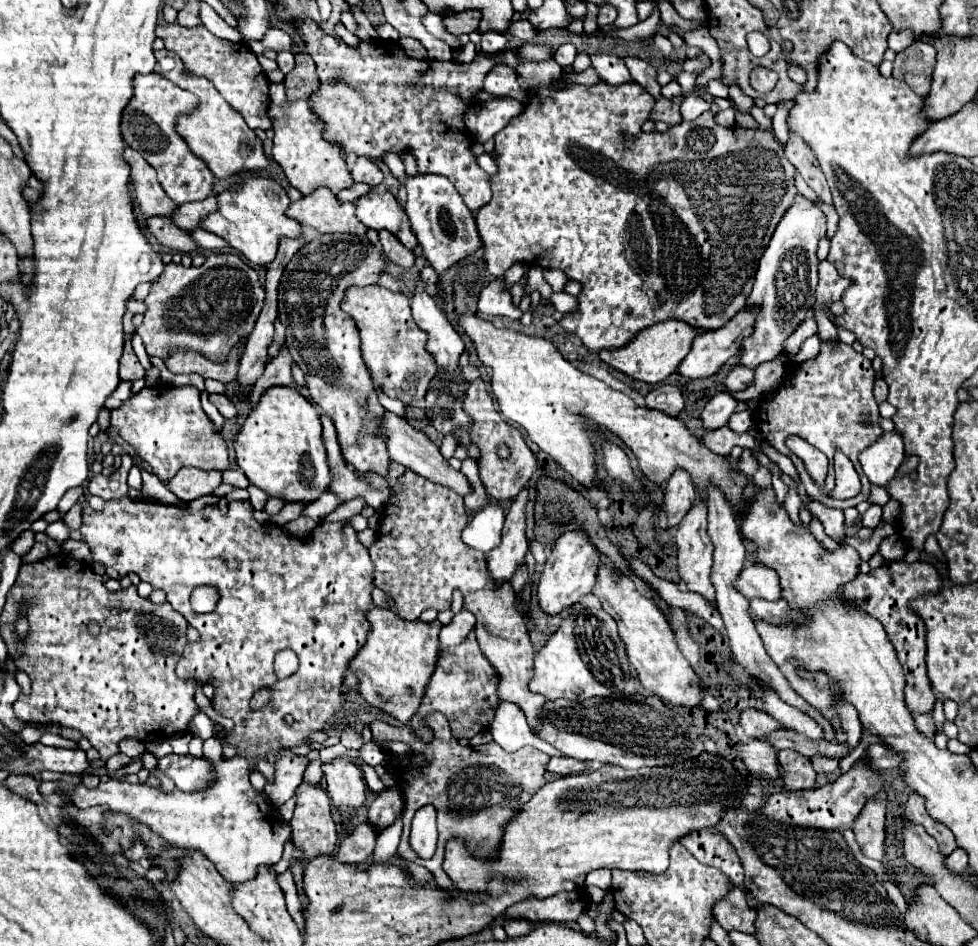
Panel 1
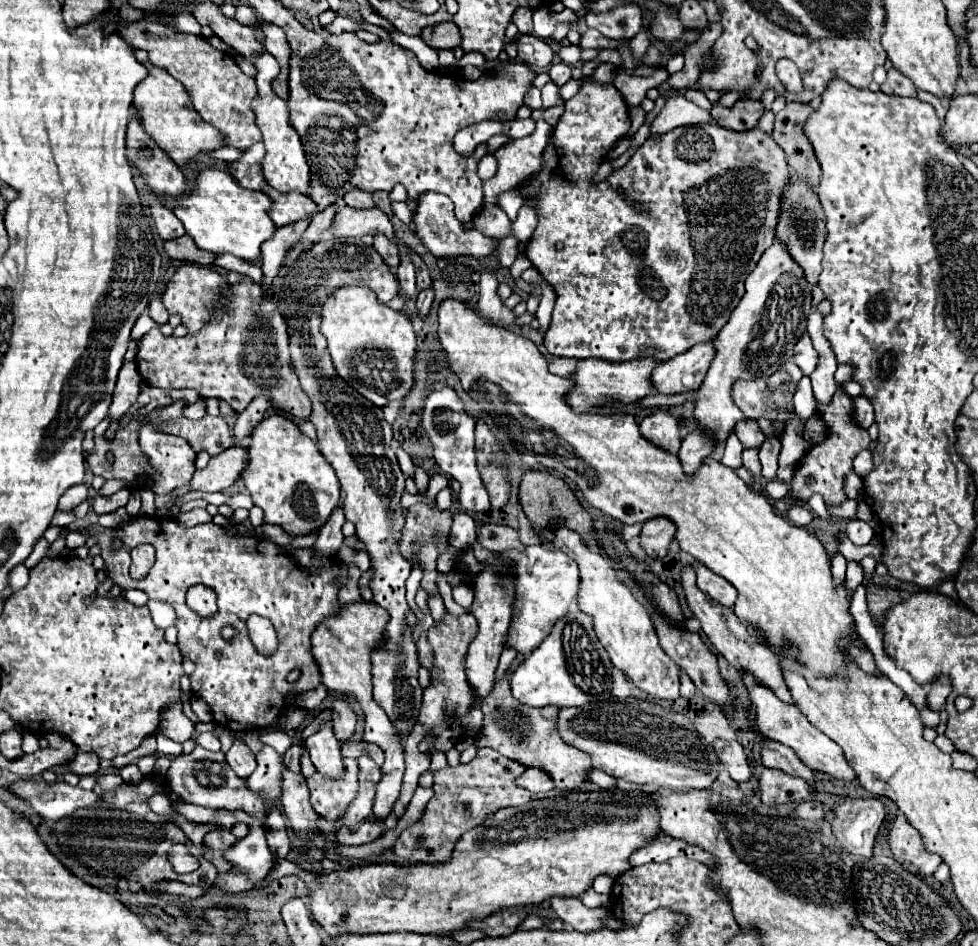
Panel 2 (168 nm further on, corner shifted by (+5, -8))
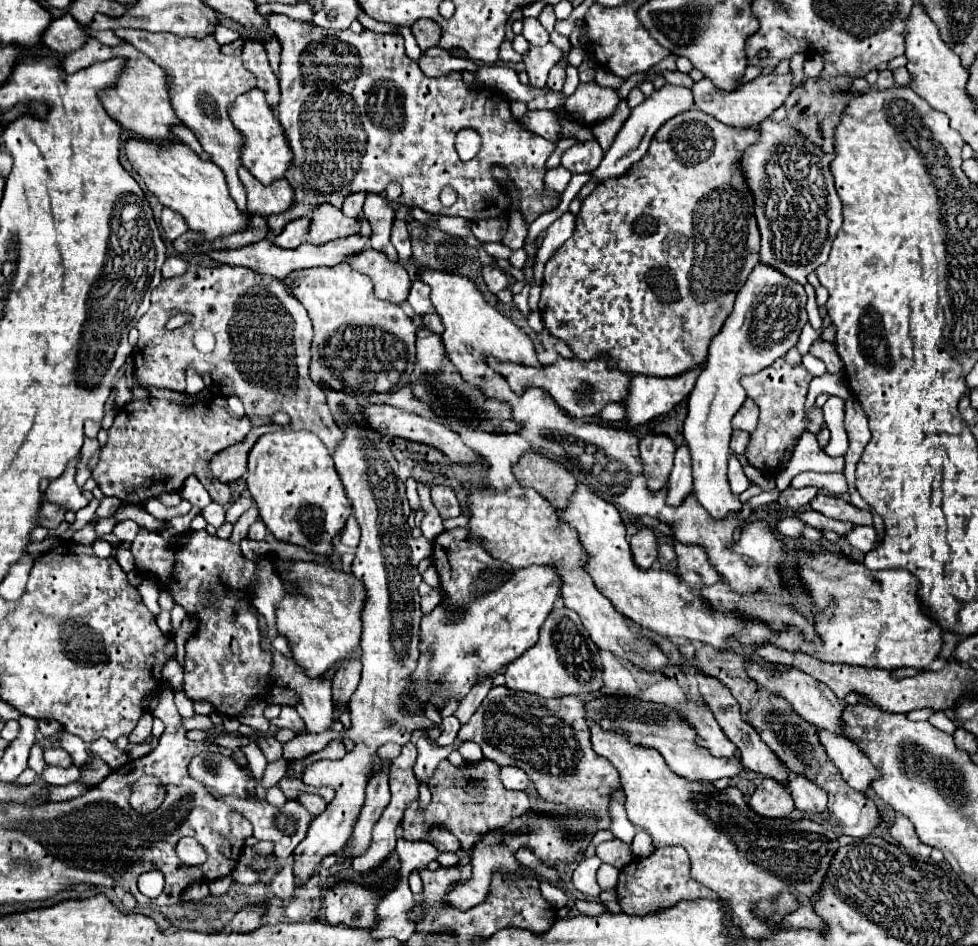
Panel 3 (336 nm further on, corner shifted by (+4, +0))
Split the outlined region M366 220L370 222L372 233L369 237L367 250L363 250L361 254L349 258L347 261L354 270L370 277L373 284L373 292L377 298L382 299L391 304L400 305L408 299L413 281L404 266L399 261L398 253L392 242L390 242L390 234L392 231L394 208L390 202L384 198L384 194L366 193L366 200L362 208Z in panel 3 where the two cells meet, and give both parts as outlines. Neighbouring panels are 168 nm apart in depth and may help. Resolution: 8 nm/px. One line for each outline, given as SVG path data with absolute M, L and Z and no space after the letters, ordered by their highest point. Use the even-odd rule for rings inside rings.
M366 193L362 213L372 227L368 247L377 252L382 252L391 261L400 262L398 253L390 242L395 212L390 202L384 198L384 194Z
M367 247L347 261L354 270L370 277L377 298L400 305L408 299L413 281L401 262L389 260L382 252Z

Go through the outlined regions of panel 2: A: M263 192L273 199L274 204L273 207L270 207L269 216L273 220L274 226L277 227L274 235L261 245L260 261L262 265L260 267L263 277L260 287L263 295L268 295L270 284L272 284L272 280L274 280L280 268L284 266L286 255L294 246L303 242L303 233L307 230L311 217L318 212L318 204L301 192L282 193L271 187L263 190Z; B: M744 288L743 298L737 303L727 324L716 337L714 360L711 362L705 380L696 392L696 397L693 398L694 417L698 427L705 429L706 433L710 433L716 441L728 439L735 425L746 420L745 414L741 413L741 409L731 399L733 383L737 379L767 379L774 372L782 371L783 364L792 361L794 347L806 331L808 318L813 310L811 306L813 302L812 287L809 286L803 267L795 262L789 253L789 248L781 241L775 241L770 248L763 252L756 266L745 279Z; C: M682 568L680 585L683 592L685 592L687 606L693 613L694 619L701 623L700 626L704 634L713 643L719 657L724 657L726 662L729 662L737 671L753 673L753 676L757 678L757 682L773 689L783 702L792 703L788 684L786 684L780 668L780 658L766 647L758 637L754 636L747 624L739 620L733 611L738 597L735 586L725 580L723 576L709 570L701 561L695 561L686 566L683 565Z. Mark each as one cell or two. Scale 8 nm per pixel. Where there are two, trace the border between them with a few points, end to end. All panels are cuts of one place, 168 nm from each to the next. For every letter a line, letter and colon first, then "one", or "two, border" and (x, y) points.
A: two, border (309, 219), (301, 218), (290, 224), (277, 227)
B: one
C: two, border (692, 564), (695, 583), (709, 596), (732, 610)

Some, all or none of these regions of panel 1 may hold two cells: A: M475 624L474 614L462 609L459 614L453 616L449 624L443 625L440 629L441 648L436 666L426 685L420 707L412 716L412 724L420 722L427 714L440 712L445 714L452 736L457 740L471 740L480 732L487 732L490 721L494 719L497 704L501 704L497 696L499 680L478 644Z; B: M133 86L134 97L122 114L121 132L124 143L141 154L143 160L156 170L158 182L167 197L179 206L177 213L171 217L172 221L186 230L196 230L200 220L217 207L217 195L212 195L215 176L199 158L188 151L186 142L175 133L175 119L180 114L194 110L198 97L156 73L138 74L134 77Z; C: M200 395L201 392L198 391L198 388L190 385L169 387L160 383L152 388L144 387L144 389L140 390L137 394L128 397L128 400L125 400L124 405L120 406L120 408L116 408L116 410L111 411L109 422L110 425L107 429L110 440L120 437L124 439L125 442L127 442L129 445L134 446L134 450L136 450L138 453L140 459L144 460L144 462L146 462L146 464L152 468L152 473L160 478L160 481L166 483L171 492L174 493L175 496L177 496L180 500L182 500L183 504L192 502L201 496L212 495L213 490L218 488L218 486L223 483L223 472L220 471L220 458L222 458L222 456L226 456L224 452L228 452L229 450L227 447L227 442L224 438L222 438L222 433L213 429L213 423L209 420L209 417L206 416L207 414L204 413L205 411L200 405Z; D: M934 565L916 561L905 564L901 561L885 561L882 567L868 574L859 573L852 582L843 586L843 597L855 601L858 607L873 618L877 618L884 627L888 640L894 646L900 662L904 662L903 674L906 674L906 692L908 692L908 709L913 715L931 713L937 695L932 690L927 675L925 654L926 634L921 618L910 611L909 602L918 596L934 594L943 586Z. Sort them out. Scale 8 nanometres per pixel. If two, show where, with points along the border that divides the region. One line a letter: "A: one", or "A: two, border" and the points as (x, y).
A: two, border (474, 629), (460, 643), (441, 647)
B: two, border (211, 195), (199, 200), (185, 201), (179, 206)
C: two, border (219, 470), (184, 466), (166, 483)
D: one

